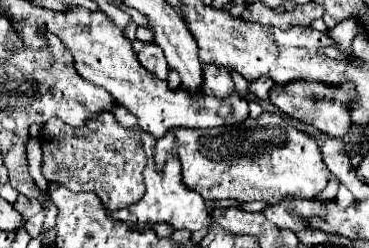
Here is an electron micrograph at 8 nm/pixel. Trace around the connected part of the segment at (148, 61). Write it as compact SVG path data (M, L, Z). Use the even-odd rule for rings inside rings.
M145 44L143 50L137 54L137 60L141 62L143 68L147 68L149 72L153 72L159 78L167 76L167 66L165 66L165 56L163 50L157 48L155 44Z

